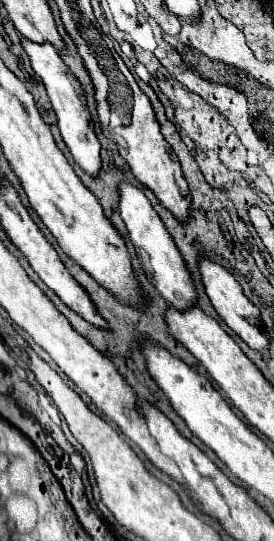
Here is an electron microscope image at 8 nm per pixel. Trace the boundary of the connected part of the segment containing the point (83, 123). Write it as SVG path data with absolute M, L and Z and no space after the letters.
M19 36L21 38L21 46L23 50L27 52L29 60L31 60L31 66L33 70L41 76L45 88L47 88L47 94L49 94L49 100L51 100L51 106L57 114L57 124L59 124L59 132L71 152L71 156L75 158L75 162L87 172L87 174L97 174L99 168L101 168L101 158L99 158L99 140L93 132L93 124L91 124L91 114L85 106L85 96L83 96L83 88L79 84L79 80L71 74L71 70L63 64L61 56L57 54L55 46L45 42L45 44L37 44L37 42L31 42L29 38L25 36Z

